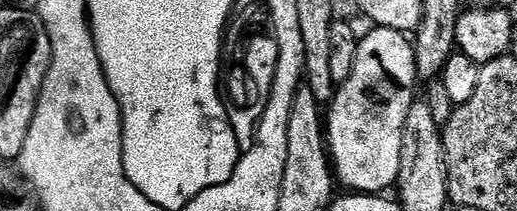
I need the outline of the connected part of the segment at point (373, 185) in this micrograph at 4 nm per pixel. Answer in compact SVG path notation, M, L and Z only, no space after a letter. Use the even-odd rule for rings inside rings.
M392 29L370 30L372 33L360 40L357 59L353 63L353 71L347 81L338 86L325 113L325 145L333 162L333 173L340 186L348 185L348 190L359 195L379 195L387 188L394 186L399 180L401 167L401 135L405 127L405 119L412 105L417 100L415 85L415 47L408 34L398 33Z

